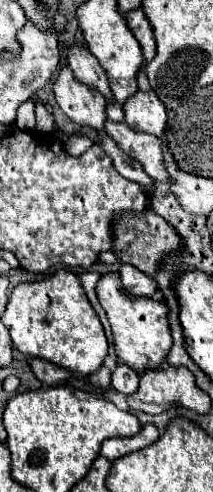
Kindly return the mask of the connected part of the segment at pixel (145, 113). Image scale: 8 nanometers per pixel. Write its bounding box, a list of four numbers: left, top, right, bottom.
[124,92,166,138]

